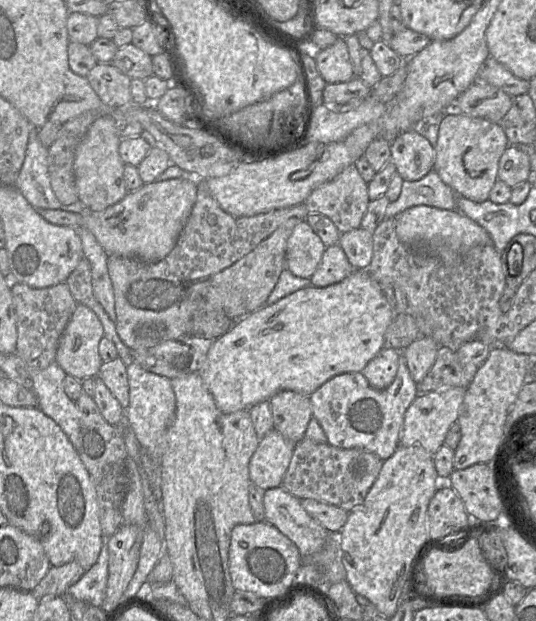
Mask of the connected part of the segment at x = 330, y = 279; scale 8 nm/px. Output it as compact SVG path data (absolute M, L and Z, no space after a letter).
M338 244L326 247L321 262L310 277L312 286L327 287L341 282L355 271L344 250Z

